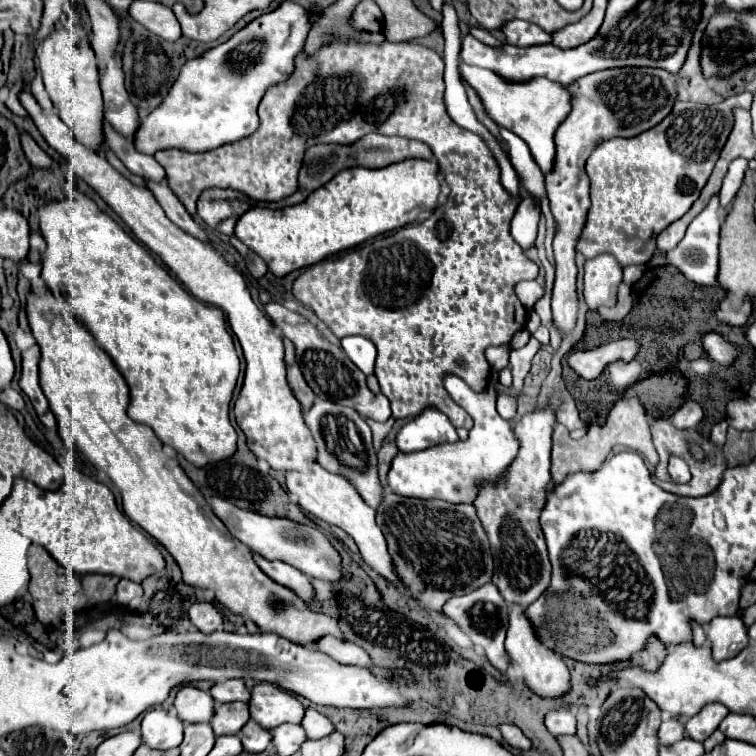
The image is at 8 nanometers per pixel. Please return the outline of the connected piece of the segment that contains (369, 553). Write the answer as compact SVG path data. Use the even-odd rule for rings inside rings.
M312 462L308 472L288 472L286 488L288 488L288 492L298 496L298 504L302 510L314 514L316 518L320 518L332 526L340 526L344 532L348 532L354 538L354 542L358 544L362 558L386 580L390 580L398 588L404 588L404 584L400 582L400 578L394 572L392 558L386 548L386 540L384 540L380 528L376 526L376 520L374 520L376 510L370 508L362 500L362 496L356 492L356 488L348 480L344 480L344 476L336 476L336 474L324 470L322 466L318 466L318 462Z

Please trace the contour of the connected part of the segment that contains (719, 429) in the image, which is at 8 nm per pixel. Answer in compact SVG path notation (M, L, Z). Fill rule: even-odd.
M718 422L718 424L712 428L712 434L710 434L712 442L718 444L718 446L722 446L724 440L726 440L726 430L728 430L728 422Z

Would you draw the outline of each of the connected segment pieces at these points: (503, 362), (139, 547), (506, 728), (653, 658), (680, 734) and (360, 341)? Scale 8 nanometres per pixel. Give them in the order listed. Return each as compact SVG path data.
M490 346L484 350L484 356L488 364L494 370L502 370L508 366L508 356L510 356L510 346Z
M70 460L64 464L66 478L62 488L54 492L46 492L38 488L34 482L16 478L12 492L8 496L8 502L16 508L16 518L18 518L18 528L24 536L28 536L34 544L44 546L52 558L56 558L64 568L72 570L74 574L114 574L120 578L128 578L134 582L142 582L150 574L156 574L164 568L164 556L152 536L148 536L144 530L140 530L136 524L132 524L124 512L116 506L114 494L104 486L102 482L92 480L90 476L82 474L76 470Z
M502 724L498 726L500 732L502 732L502 738L512 746L512 748L518 748L518 750L528 750L532 744L530 740L522 734L522 730L514 724Z
M654 638L654 640L648 642L646 650L644 650L640 656L650 656L650 658L648 658L650 662L646 664L646 670L656 670L656 668L662 664L662 660L664 660L666 654L668 654L668 648L662 646L662 644Z
M664 720L660 726L660 744L674 744L684 738L684 722L682 720Z
M346 336L342 338L342 348L348 358L364 372L374 374L374 360L376 360L376 346L362 336Z

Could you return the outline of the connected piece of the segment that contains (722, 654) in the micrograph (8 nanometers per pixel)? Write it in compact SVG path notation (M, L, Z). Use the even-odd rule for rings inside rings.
M718 616L706 628L706 638L712 646L716 660L736 656L744 646L750 644L746 626L740 616Z

